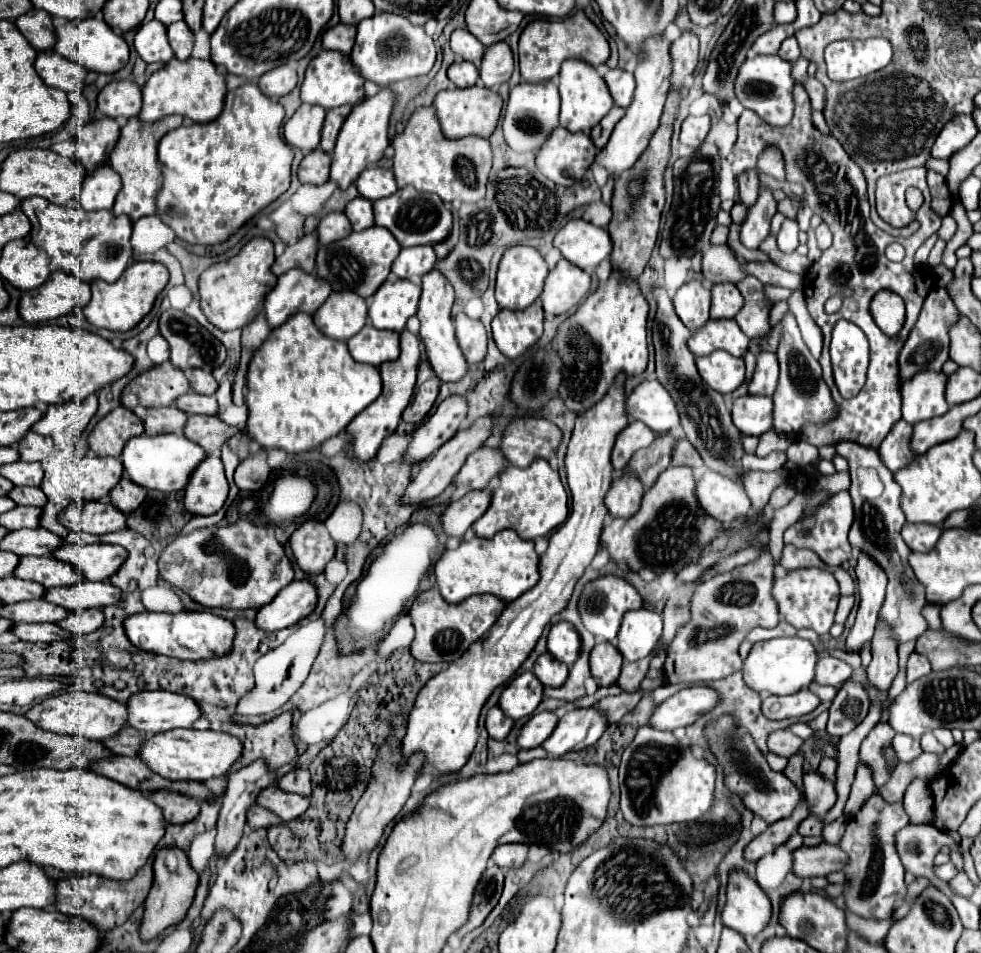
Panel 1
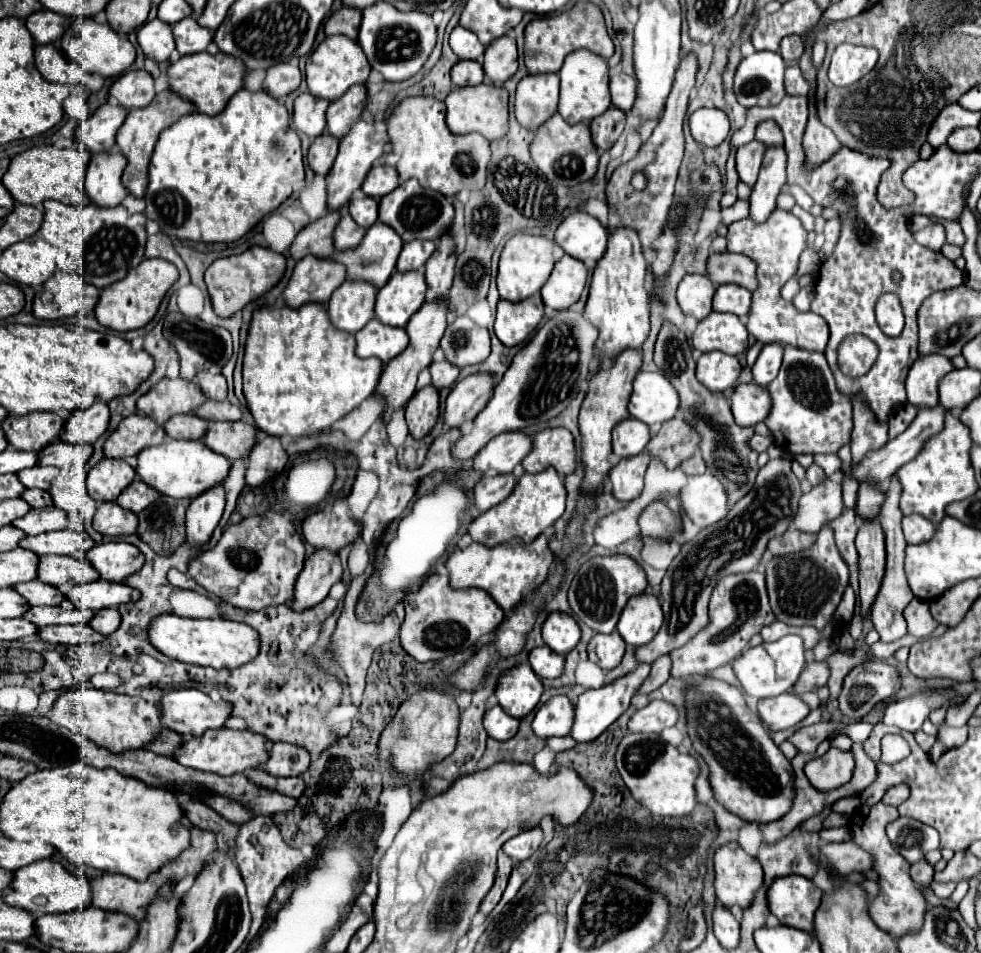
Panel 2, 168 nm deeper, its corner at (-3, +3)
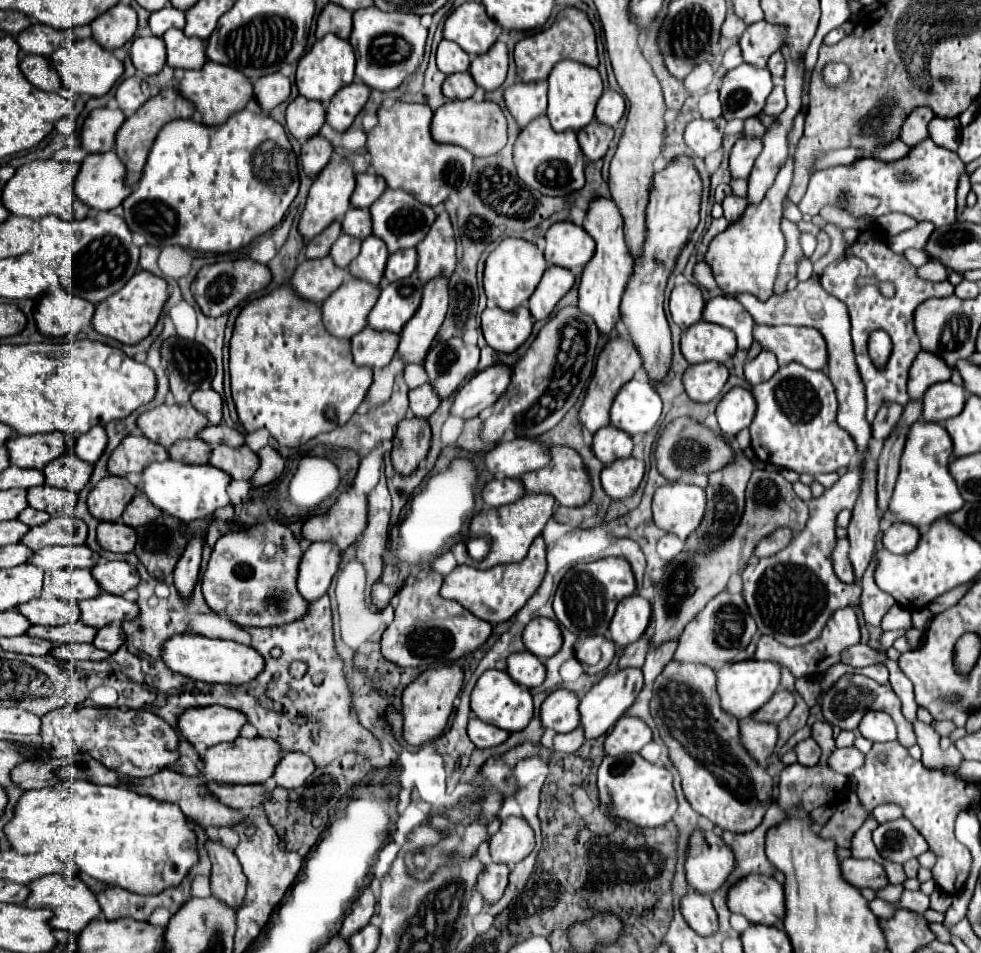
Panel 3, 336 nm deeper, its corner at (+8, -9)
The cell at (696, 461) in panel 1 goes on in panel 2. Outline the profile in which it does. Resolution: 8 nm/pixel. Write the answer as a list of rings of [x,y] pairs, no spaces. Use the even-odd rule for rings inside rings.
[[[697,454],[697,456],[689,458],[687,462],[683,462],[683,464],[681,464],[681,470],[683,470],[685,474],[703,474],[703,472],[705,472],[705,462],[703,462],[703,458]]]

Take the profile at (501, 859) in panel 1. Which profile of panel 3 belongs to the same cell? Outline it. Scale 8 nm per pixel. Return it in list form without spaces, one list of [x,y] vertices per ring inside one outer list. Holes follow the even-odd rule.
[[[506,818],[500,830],[490,838],[490,854],[494,862],[514,866],[534,850],[534,832],[522,818]]]

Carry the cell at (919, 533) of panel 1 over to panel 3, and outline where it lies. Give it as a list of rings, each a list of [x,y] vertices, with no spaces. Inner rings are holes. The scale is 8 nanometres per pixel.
[[[892,524],[884,534],[882,534],[882,542],[884,548],[894,552],[894,554],[908,554],[918,546],[920,540],[920,532],[910,526],[910,524]]]

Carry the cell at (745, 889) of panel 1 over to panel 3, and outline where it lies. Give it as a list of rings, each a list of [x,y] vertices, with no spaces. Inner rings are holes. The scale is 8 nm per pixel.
[[[698,830],[692,834],[686,858],[686,880],[692,890],[714,896],[734,868],[736,860],[732,850],[714,832]]]

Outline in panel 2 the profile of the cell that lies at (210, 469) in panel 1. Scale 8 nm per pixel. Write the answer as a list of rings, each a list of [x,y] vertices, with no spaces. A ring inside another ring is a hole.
[[[215,486],[197,496],[187,508],[187,544],[201,548],[209,542],[225,508],[225,490]]]

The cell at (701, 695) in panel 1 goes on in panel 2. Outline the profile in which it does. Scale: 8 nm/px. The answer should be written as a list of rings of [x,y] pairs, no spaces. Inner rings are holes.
[[[653,700],[645,708],[637,710],[627,728],[629,732],[655,732],[659,734],[663,728],[675,726],[677,722],[677,710],[669,702],[663,700]]]

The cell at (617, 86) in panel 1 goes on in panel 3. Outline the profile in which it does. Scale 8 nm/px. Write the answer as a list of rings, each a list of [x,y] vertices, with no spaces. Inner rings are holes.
[[[604,90],[604,94],[598,100],[596,106],[596,120],[606,124],[606,126],[614,126],[626,112],[626,102],[622,98],[622,94],[618,94],[616,90]]]

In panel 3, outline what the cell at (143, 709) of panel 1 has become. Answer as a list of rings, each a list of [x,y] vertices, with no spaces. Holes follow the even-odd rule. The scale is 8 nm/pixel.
[[[224,706],[188,708],[176,718],[180,736],[184,736],[192,746],[200,744],[204,748],[220,742],[234,742],[244,724],[246,716]]]

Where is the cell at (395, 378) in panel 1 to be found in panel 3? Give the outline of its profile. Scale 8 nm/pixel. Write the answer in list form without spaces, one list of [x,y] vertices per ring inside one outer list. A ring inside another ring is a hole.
[[[448,280],[424,286],[422,304],[400,332],[398,354],[404,366],[422,364],[432,340],[436,338],[448,308]]]

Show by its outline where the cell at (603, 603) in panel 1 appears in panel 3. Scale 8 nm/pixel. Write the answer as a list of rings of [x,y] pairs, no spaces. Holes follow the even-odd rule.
[[[602,558],[596,562],[576,564],[560,580],[554,594],[554,612],[558,622],[578,638],[602,636],[608,632],[610,620],[620,600],[636,594],[636,580],[624,558]]]

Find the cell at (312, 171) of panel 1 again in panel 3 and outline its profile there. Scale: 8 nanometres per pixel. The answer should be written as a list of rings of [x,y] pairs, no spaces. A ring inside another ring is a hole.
[[[316,134],[314,138],[310,138],[310,140],[306,140],[306,142],[302,144],[302,154],[300,154],[304,172],[306,172],[310,178],[314,178],[314,176],[330,162],[332,152],[334,152],[334,150],[332,150],[330,142],[328,142],[326,138],[318,136],[318,134]]]

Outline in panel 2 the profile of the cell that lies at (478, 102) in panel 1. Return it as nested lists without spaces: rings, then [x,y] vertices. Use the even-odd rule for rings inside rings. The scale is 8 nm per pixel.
[[[463,86],[445,98],[447,104],[447,126],[453,134],[469,134],[469,132],[479,132],[487,140],[497,140],[503,138],[509,132],[509,110],[507,110],[507,100],[509,94],[503,86]]]

